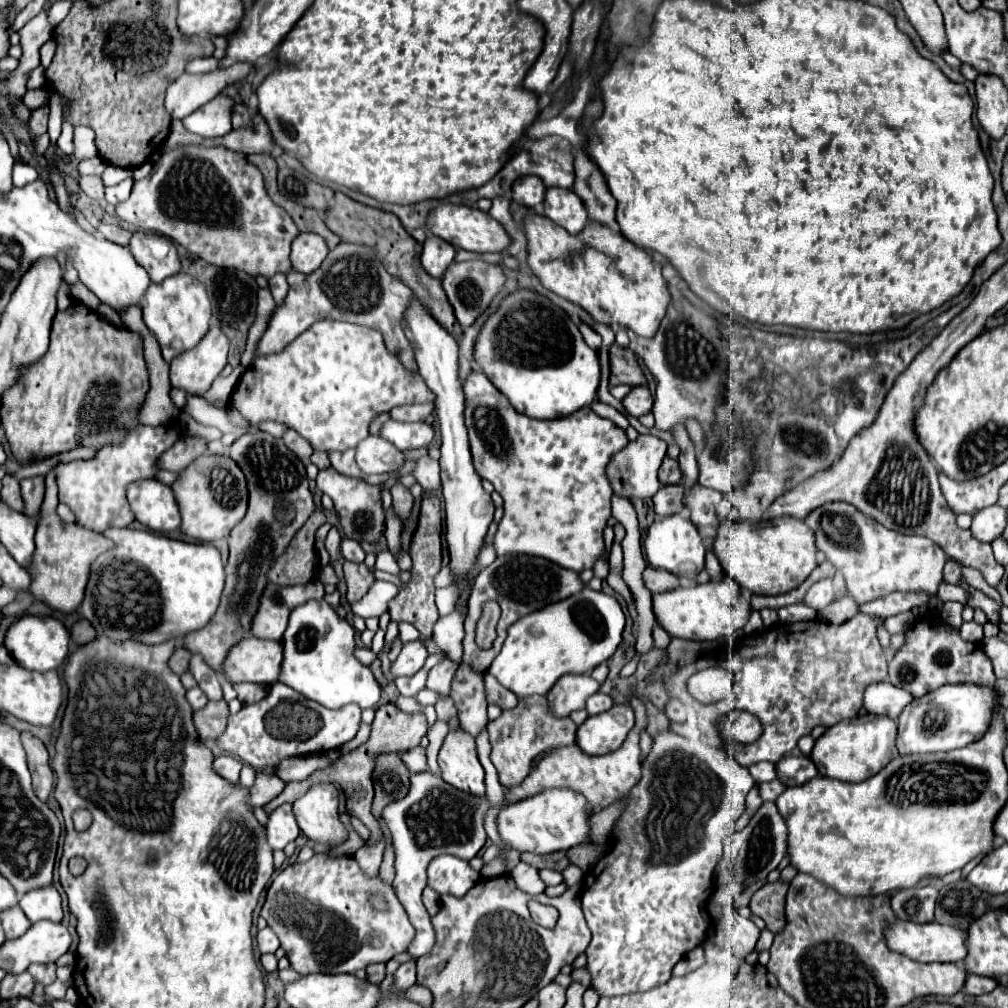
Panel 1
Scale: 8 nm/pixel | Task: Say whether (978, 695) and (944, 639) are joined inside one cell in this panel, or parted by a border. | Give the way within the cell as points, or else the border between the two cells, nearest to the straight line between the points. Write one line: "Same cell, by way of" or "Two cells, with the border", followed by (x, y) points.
Two cells, with the border (913, 698), (924, 696), (924, 694), (936, 690), (936, 688), (940, 688), (944, 684), (974, 683), (995, 688)

